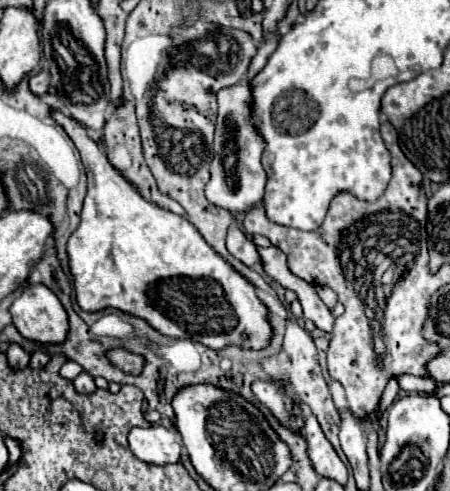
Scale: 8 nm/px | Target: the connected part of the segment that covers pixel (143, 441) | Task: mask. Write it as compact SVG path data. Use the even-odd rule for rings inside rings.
M132 428L128 434L128 442L134 456L148 464L168 466L178 464L182 458L182 442L174 428Z

